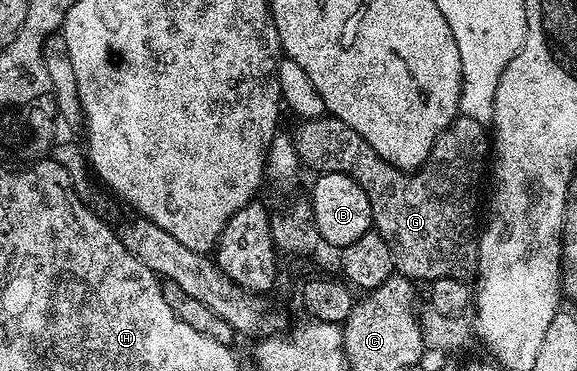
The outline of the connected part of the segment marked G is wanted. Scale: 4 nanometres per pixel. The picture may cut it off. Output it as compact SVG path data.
M323 116L321 118L308 118L297 123L299 125L292 130L294 139L294 147L298 149L298 156L303 167L311 166L315 175L327 174L328 172L340 172L341 174L350 174L352 180L356 180L356 184L360 184L360 188L364 188L364 196L368 196L368 204L372 204L372 220L374 221L373 229L378 231L378 235L384 240L384 244L388 244L388 248L392 252L392 260L397 273L405 276L405 278L413 280L418 284L429 284L440 280L441 278L451 278L452 280L460 280L461 282L470 282L478 272L478 240L480 237L480 214L478 218L478 190L474 187L474 181L477 180L478 174L474 170L487 169L488 155L492 150L492 142L488 137L487 127L480 125L476 120L468 120L464 117L457 117L454 122L444 132L440 132L440 136L436 140L436 144L432 148L432 152L428 156L428 160L424 165L418 167L417 170L401 170L392 164L384 161L379 154L368 144L368 140L364 140L364 136L360 136L360 132L356 132L352 128L348 128L348 124L344 124L344 120L333 116Z

